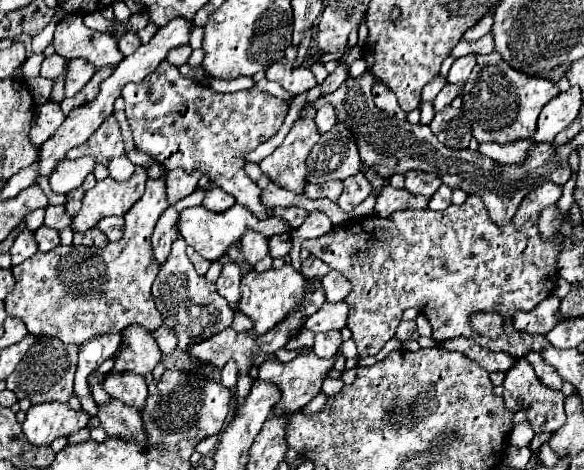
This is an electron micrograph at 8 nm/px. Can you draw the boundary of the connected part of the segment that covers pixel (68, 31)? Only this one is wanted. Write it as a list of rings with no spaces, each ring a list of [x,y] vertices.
[[[66,17],[54,33],[56,53],[66,59],[84,57],[96,69],[118,65],[122,61],[122,53],[116,41],[108,33],[98,33],[88,29],[82,23],[82,17]]]

